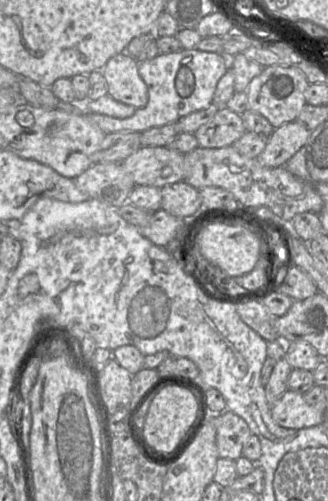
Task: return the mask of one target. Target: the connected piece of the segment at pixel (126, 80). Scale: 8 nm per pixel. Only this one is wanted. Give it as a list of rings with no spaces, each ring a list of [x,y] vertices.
[[[122,52],[111,57],[102,74],[107,83],[107,94],[115,101],[131,105],[136,109],[148,103],[148,89],[138,73],[135,58]]]

